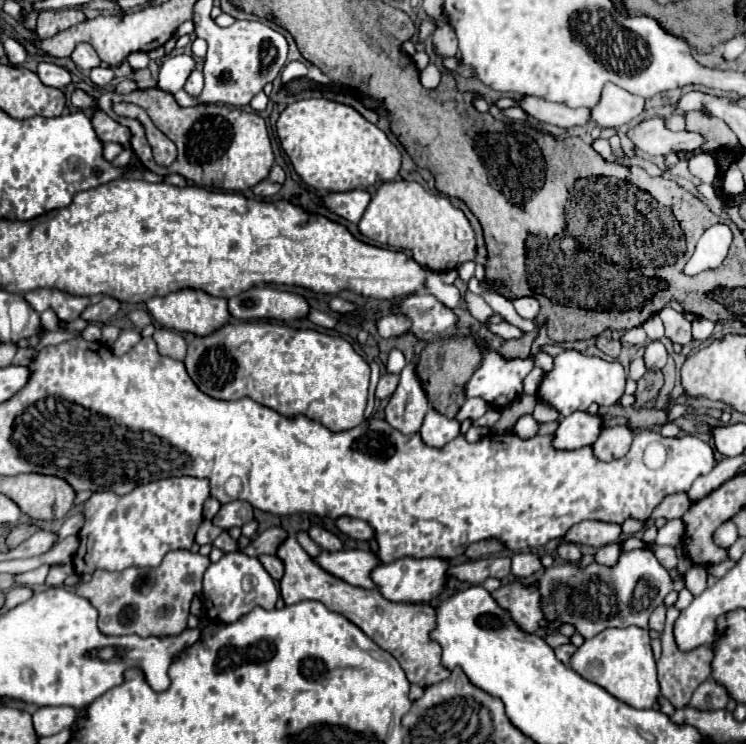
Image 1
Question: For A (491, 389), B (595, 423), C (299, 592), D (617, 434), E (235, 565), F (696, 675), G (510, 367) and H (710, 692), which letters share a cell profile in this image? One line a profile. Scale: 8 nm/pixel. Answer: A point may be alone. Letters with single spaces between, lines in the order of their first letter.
A G
B
C
D
E
F
H

